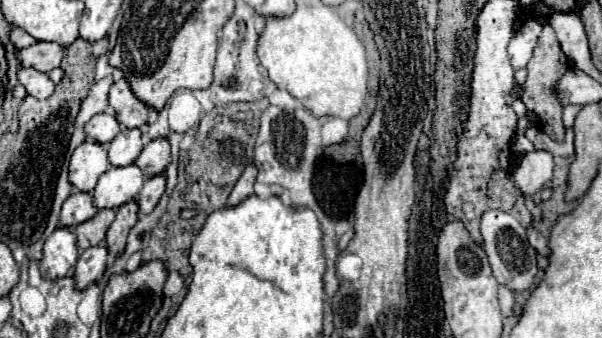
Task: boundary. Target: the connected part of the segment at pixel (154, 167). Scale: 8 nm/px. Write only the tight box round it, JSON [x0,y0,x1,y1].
[136,138,172,178]

